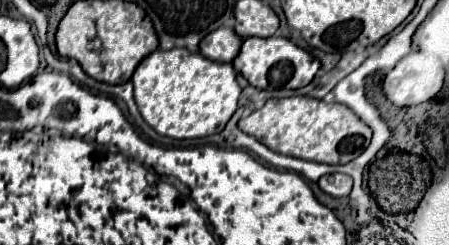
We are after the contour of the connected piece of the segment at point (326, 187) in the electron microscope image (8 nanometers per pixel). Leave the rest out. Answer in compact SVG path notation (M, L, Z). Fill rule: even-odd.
M329 174L319 180L319 186L323 192L327 192L335 198L343 198L343 196L349 196L353 180L347 174Z

